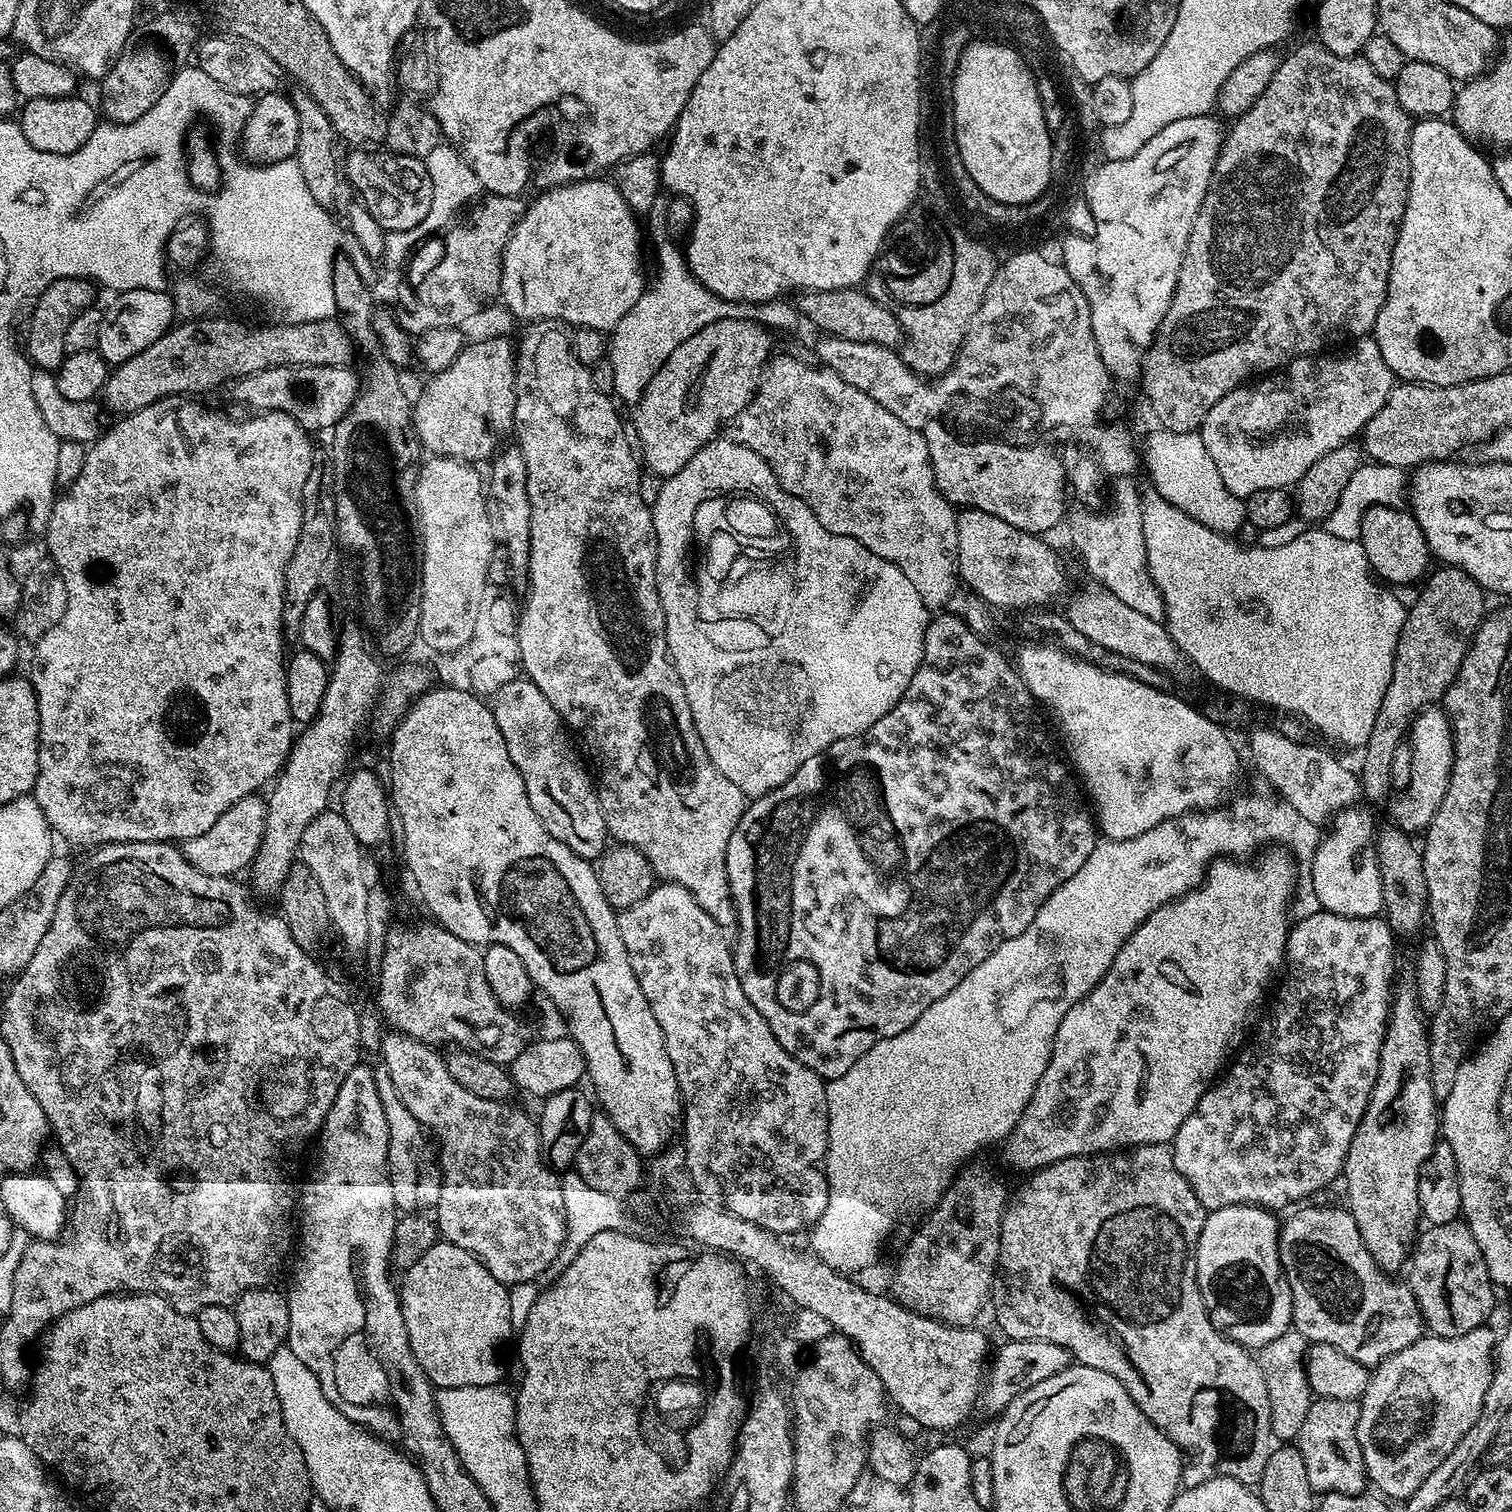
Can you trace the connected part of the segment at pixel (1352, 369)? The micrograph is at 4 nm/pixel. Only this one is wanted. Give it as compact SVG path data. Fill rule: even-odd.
M1360 338L1349 348L1352 349L1345 356L1313 354L1291 360L1283 370L1226 394L1226 398L1218 401L1210 414L1206 414L1198 431L1230 494L1247 498L1258 490L1291 489L1302 474L1318 462L1318 458L1330 454L1330 450L1338 446L1355 441L1363 433L1366 422L1382 410L1394 377L1390 366L1386 366L1386 358L1382 358L1382 350L1378 350L1378 342L1374 338Z

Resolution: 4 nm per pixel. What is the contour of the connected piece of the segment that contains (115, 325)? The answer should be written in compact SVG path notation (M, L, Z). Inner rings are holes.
M135 288L129 292L113 295L112 305L103 309L102 326L98 330L96 351L109 366L126 362L126 358L134 358L146 346L158 342L162 334L173 327L177 319L176 302L171 295L167 296L164 290L142 290Z

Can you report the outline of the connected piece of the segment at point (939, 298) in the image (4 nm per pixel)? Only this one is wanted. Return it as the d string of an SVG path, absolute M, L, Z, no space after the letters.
M967 231L961 236L952 236L952 244L964 244L964 248L956 248L956 272L952 272L952 288L944 288L941 293L930 295L929 304L892 304L880 288L873 289L870 294L883 307L895 313L906 337L899 349L900 358L905 366L925 378L939 378L956 363L970 322L974 314L978 314L978 306L982 298L986 298L986 290L990 290L990 282L998 267L998 260L992 257L991 250Z

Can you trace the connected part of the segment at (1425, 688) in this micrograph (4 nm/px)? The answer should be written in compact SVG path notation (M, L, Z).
M1451 566L1437 569L1437 572L1427 573L1424 589L1417 594L1413 604L1407 605L1402 634L1398 634L1390 686L1386 686L1386 694L1382 694L1382 706L1378 706L1374 730L1370 730L1370 738L1362 745L1364 761L1358 767L1358 779L1365 801L1373 800L1383 805L1393 795L1390 761L1394 758L1394 750L1405 743L1416 716L1426 706L1443 701L1444 692L1454 682L1462 658L1466 658L1472 639L1486 615L1485 589L1474 582L1466 570Z

